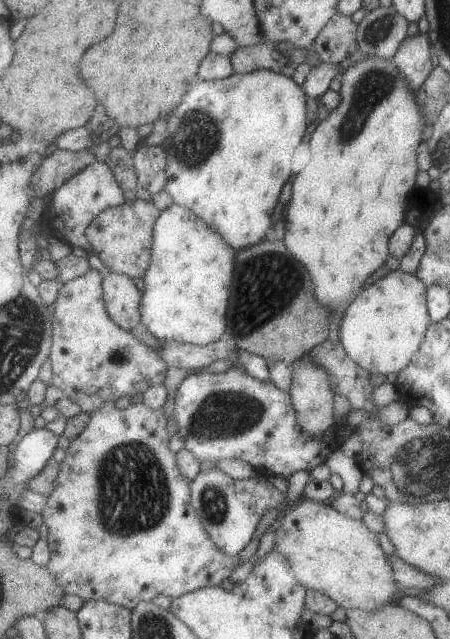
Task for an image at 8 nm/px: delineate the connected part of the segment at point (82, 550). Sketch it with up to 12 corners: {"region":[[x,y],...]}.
{"region":[[107,402],[43,514],[68,594],[133,611],[237,558],[171,419]]}

